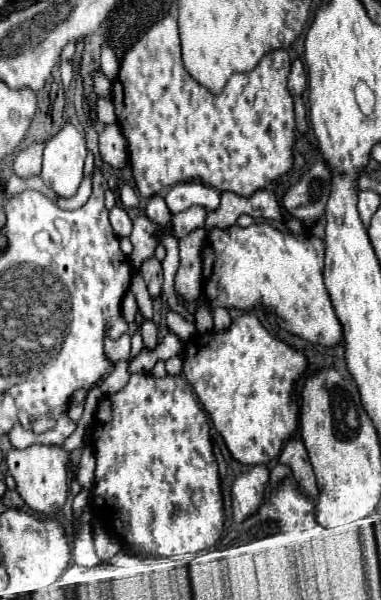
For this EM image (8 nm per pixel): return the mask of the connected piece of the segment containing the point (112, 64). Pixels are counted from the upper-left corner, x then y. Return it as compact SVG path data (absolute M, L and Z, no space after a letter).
M107 44L103 46L103 52L101 52L101 70L109 80L115 80L119 74L119 62Z

